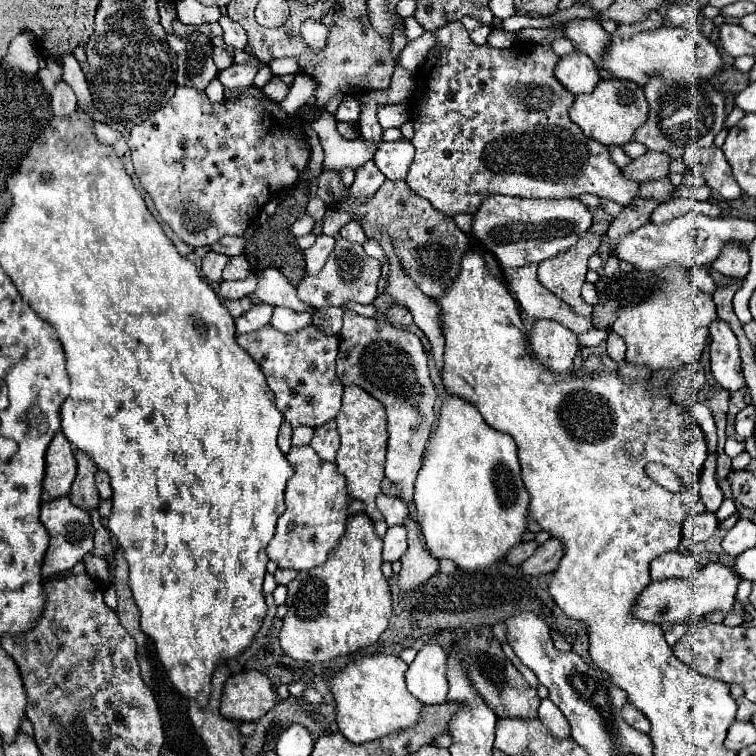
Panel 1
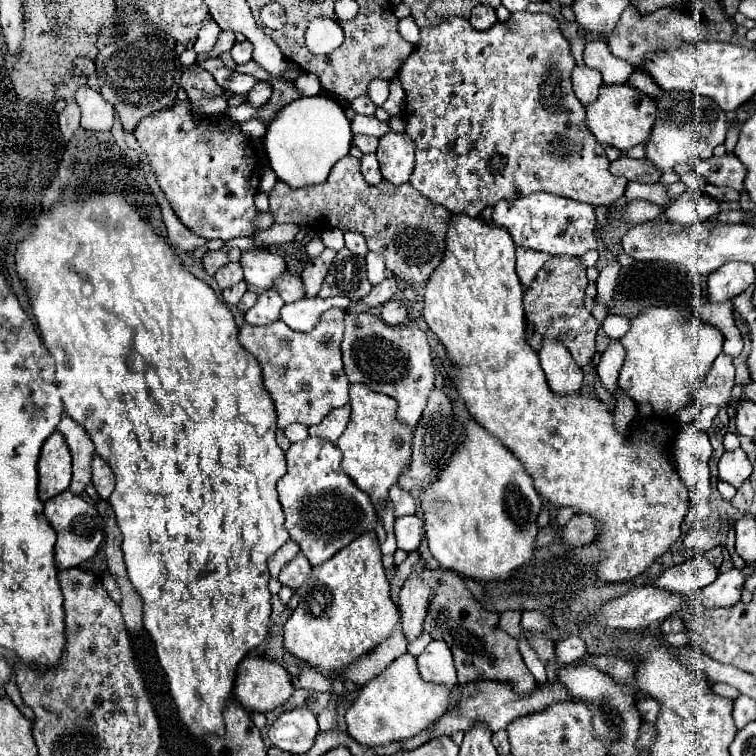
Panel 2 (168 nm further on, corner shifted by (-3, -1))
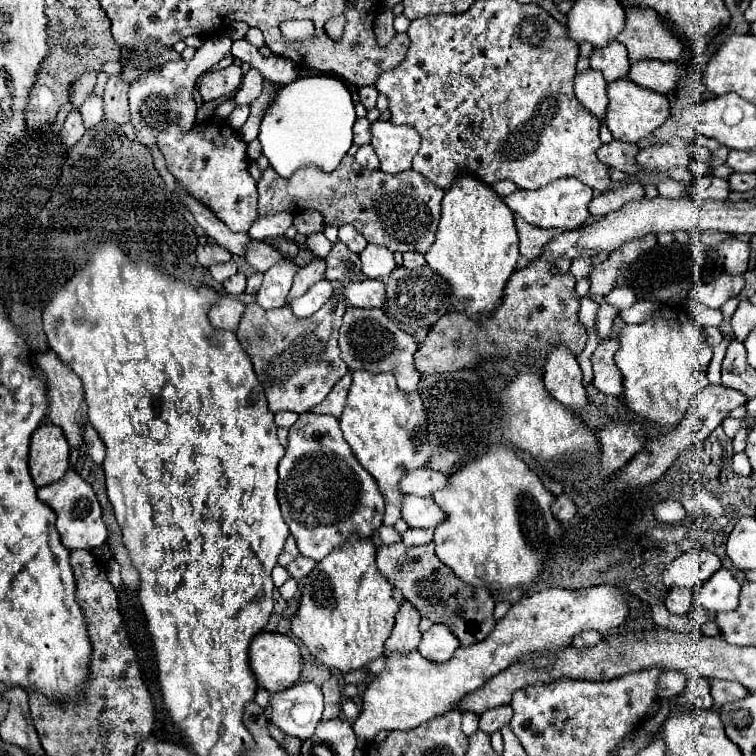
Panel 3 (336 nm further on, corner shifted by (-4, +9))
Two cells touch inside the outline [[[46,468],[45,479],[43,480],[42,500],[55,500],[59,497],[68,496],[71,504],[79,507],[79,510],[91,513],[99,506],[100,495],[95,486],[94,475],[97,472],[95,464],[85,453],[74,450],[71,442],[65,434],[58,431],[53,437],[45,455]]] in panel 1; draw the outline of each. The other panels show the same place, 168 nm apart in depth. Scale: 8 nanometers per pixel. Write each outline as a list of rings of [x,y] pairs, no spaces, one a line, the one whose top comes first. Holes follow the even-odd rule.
[[[58,431],[45,455],[46,468],[43,480],[42,500],[55,500],[69,496],[71,484],[77,476],[76,450],[65,434]]]
[[[76,450],[75,458],[77,459],[77,476],[71,484],[68,499],[79,510],[91,513],[99,506],[100,495],[95,486],[94,475],[97,472],[95,464],[85,453]]]

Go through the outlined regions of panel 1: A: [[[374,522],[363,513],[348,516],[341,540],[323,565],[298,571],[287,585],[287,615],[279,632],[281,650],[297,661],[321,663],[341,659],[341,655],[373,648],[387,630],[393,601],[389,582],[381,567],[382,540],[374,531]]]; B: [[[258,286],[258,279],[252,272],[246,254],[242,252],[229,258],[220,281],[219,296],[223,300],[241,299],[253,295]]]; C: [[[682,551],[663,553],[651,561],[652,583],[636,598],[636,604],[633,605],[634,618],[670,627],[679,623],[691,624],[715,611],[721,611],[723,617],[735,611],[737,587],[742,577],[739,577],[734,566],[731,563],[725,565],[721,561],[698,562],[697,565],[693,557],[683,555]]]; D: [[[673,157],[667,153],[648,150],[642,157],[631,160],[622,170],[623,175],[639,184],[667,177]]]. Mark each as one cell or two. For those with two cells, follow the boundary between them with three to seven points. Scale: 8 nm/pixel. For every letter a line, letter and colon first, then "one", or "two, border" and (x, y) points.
A: one
B: two, border (252, 273), (238, 279), (222, 280)
C: two, border (702, 563), (699, 574), (694, 577), (672, 577), (652, 581)
D: one

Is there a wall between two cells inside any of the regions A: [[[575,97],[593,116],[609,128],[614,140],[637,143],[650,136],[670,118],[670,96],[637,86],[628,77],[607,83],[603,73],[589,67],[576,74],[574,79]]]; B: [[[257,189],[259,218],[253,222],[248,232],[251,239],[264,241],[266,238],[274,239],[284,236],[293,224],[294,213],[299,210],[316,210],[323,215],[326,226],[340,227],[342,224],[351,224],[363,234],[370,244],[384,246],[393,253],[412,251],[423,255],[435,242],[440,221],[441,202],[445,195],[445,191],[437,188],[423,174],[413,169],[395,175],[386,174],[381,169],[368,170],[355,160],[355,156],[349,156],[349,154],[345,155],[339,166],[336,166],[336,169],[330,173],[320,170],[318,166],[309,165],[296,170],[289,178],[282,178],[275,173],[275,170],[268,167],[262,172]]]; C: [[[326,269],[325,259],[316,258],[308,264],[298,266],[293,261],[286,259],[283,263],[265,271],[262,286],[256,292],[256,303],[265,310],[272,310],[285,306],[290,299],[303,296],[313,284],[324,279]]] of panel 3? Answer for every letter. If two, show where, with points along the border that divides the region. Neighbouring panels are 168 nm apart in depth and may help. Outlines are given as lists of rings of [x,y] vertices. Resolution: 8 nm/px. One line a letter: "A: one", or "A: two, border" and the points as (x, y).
A: two, border (608, 83), (606, 86), (608, 101), (603, 121)
B: two, border (293, 213), (290, 211), (279, 211), (259, 215)
C: two, border (299, 266), (288, 290), (287, 297), (289, 299)

